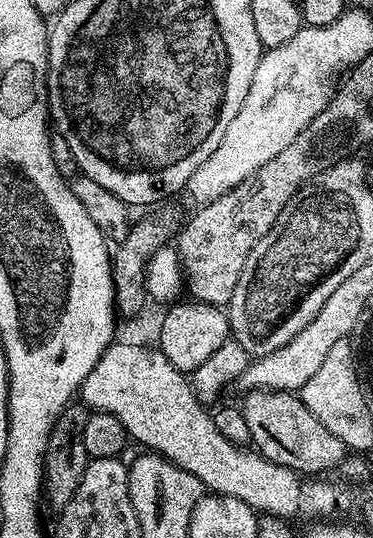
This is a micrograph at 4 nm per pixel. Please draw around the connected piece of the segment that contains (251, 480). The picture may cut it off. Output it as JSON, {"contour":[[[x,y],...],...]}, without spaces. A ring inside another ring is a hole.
{"contour":[[[119,342],[109,344],[102,358],[98,358],[94,370],[90,370],[90,374],[82,382],[78,396],[92,412],[114,414],[114,418],[122,422],[122,426],[135,443],[137,440],[138,443],[145,444],[148,447],[145,449],[194,474],[194,478],[204,483],[209,493],[238,498],[255,508],[257,513],[281,516],[287,521],[291,521],[292,516],[302,516],[312,522],[317,518],[339,517],[336,516],[339,512],[348,512],[352,508],[350,489],[339,488],[338,485],[331,484],[328,478],[305,478],[294,469],[270,462],[251,447],[241,446],[237,441],[223,436],[218,426],[214,426],[212,412],[200,403],[189,377],[179,372],[170,362],[170,358],[160,352],[159,347],[147,348],[144,344]]]}

